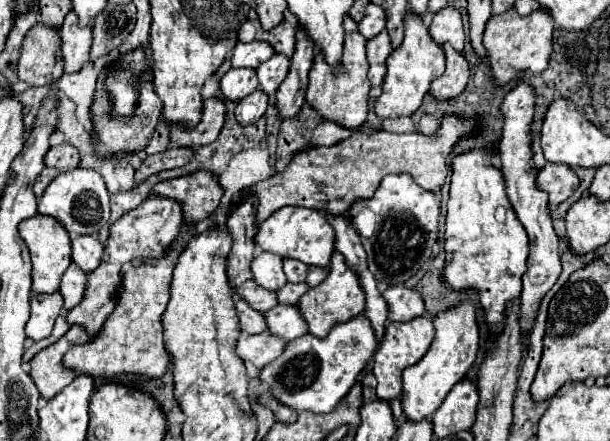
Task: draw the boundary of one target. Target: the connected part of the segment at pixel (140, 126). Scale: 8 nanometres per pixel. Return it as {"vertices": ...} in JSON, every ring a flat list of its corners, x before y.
{"vertices":[[148,67,140,79,140,101,138,101,138,111,136,115,132,117,118,117,118,119,112,119,110,117,110,105,112,105,112,97,106,93,106,91,96,91,94,93,94,105,92,105,92,119,96,123,96,131,98,131,98,137,100,137,100,143,96,143,96,151,98,155,118,155,120,151,126,151,126,153,134,153,142,147,146,147,148,139,152,137,152,131,156,127,156,123,160,121,160,111,162,111,162,105,158,103,158,97,154,95,154,87,150,87,150,75,148,75]]}

